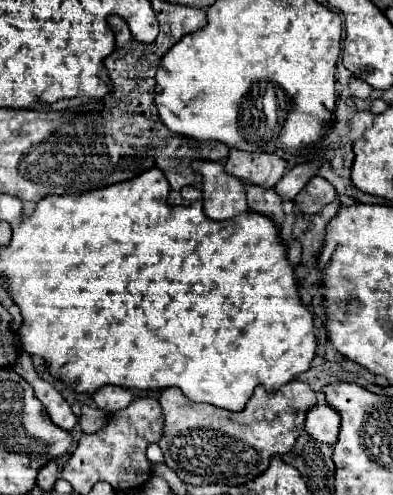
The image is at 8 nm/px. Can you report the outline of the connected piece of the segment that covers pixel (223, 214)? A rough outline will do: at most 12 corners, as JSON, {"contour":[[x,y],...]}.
{"contour":[[193,162],[203,176],[211,220],[247,212],[243,184],[221,162]]}

